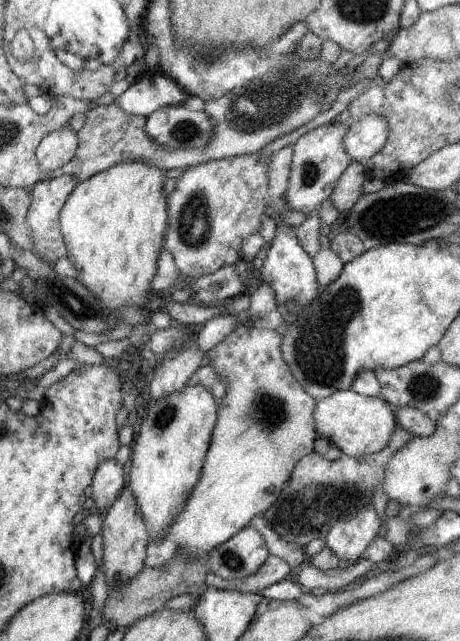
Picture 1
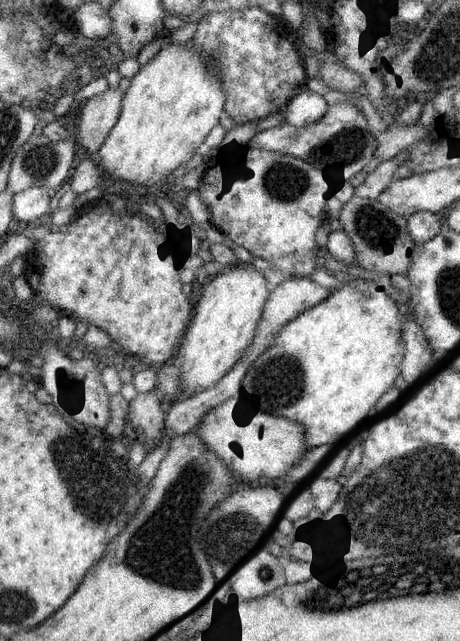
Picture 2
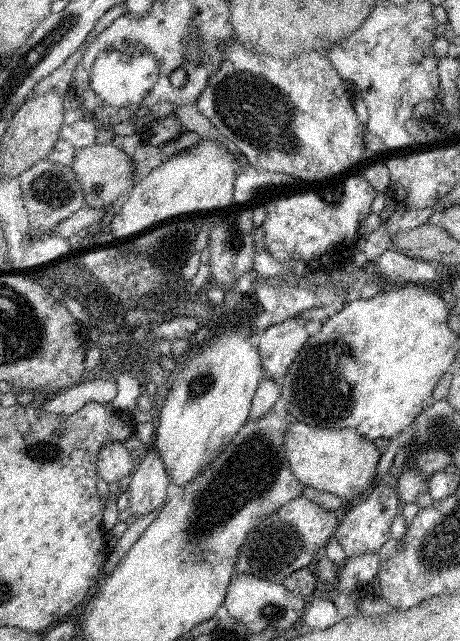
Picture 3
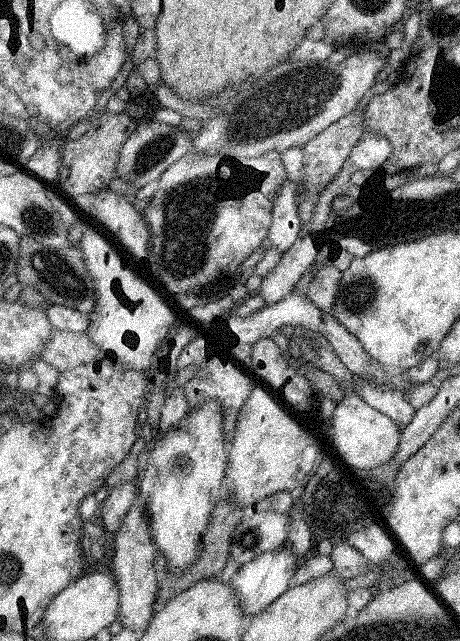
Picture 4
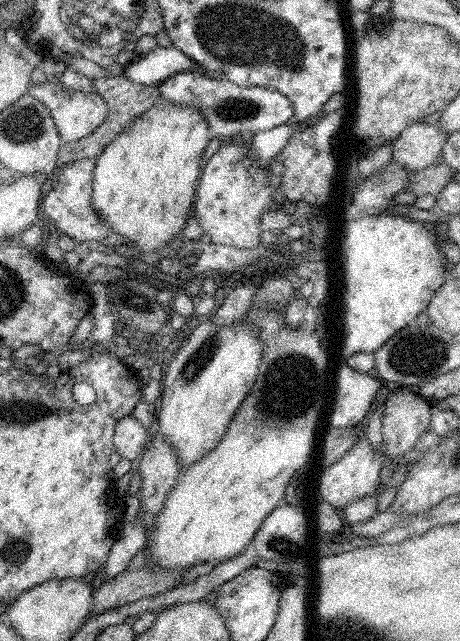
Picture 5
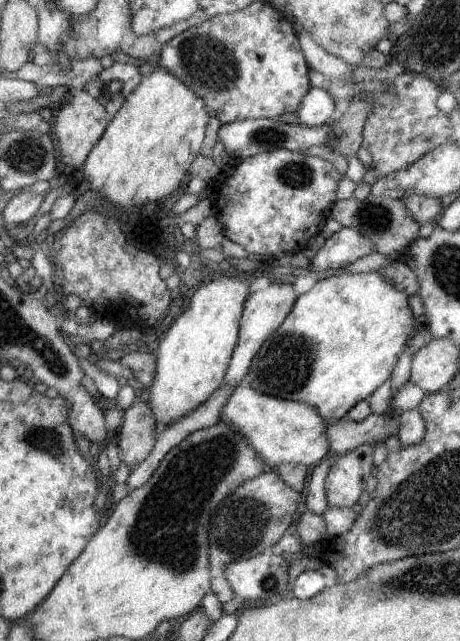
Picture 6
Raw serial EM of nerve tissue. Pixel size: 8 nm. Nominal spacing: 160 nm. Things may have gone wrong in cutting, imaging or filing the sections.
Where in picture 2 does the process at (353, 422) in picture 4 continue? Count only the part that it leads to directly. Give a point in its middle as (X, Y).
(257, 447)

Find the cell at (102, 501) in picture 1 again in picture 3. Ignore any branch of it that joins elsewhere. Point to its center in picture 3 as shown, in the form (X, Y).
(116, 463)

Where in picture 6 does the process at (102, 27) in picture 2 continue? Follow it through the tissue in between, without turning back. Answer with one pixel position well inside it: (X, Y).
(78, 0)

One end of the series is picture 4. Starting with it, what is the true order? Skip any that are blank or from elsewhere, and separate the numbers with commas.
4, 1, 5, 3, 6, 2

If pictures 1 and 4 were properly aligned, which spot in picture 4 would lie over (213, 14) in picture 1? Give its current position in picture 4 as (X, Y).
(206, 21)

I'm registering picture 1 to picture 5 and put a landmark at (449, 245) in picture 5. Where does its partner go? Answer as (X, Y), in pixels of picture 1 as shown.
(459, 282)

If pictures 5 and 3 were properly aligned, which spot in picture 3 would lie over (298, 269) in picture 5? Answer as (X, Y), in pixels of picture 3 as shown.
(281, 320)

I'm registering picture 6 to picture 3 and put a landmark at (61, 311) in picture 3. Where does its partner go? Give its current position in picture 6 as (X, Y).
(35, 297)

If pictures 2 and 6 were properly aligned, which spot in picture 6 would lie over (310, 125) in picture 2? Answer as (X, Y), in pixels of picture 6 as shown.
(304, 119)

